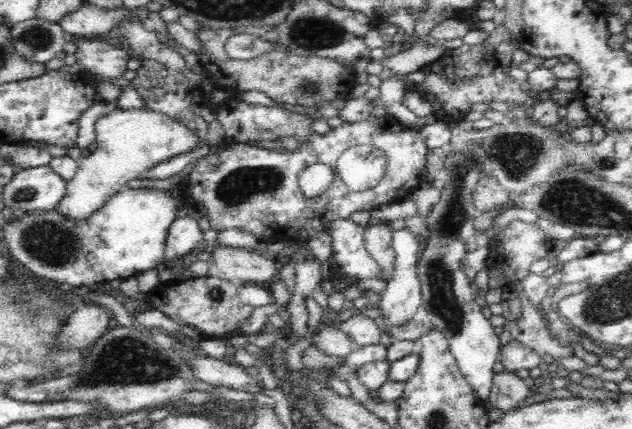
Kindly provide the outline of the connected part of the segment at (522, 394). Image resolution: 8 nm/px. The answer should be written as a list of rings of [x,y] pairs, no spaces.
[[[500,372],[494,376],[494,388],[490,392],[492,408],[512,412],[520,402],[534,396],[538,390],[530,390],[528,384],[510,372]]]

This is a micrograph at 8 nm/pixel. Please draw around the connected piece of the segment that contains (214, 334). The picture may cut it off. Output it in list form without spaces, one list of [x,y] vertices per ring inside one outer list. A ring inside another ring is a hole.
[[[194,278],[194,280],[176,280],[166,282],[148,294],[148,306],[154,310],[162,310],[168,318],[174,318],[180,324],[188,324],[198,328],[204,338],[238,338],[240,324],[246,322],[256,308],[240,302],[238,284],[226,282],[220,278]]]

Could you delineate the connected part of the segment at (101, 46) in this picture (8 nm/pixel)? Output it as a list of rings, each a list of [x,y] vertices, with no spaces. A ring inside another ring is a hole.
[[[78,40],[76,58],[78,64],[84,66],[90,74],[98,74],[102,78],[120,78],[128,68],[128,60],[134,58],[130,52],[120,50],[108,42],[100,40]]]

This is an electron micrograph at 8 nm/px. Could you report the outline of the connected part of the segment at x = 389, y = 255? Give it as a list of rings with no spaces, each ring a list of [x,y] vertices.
[[[368,224],[366,232],[364,232],[364,242],[366,242],[366,250],[368,254],[372,254],[374,262],[380,266],[380,270],[384,272],[382,282],[390,282],[394,276],[394,262],[396,262],[396,254],[394,254],[394,230],[390,224]]]

